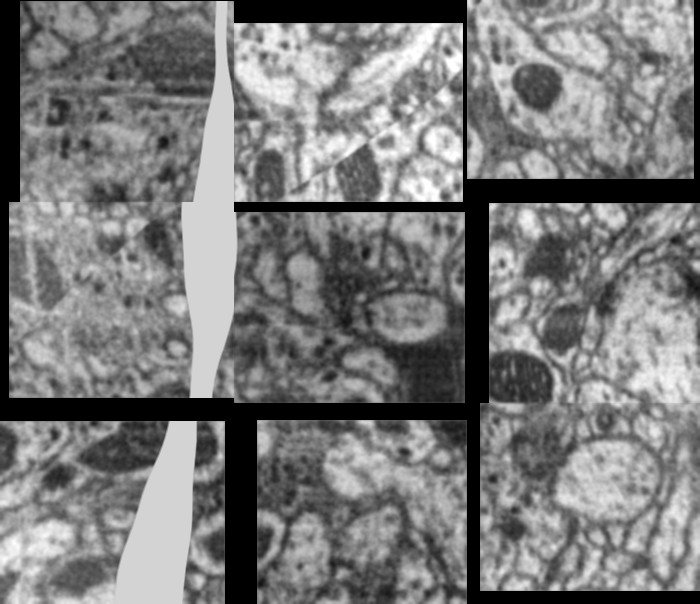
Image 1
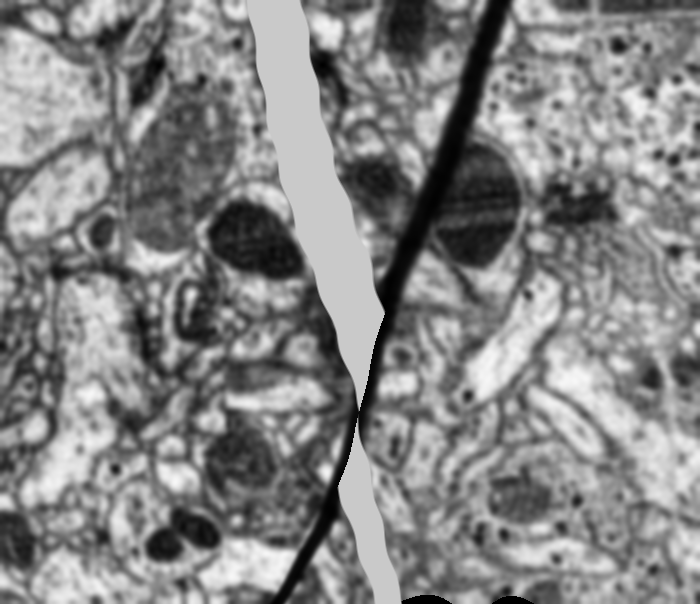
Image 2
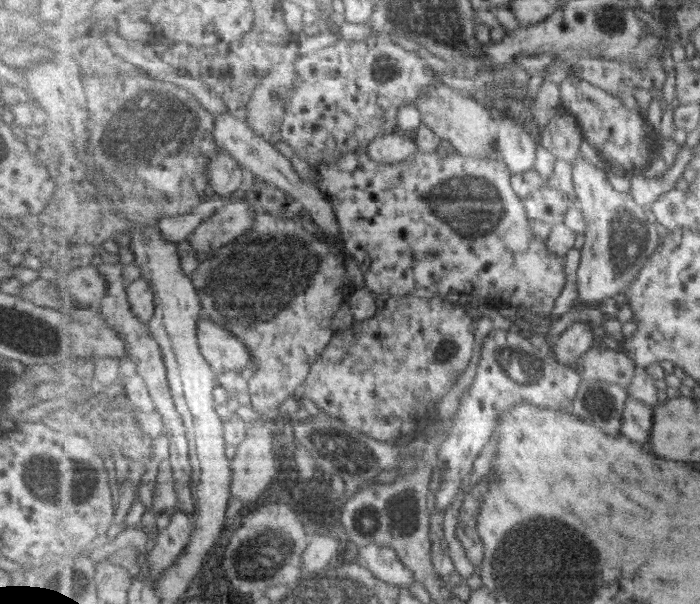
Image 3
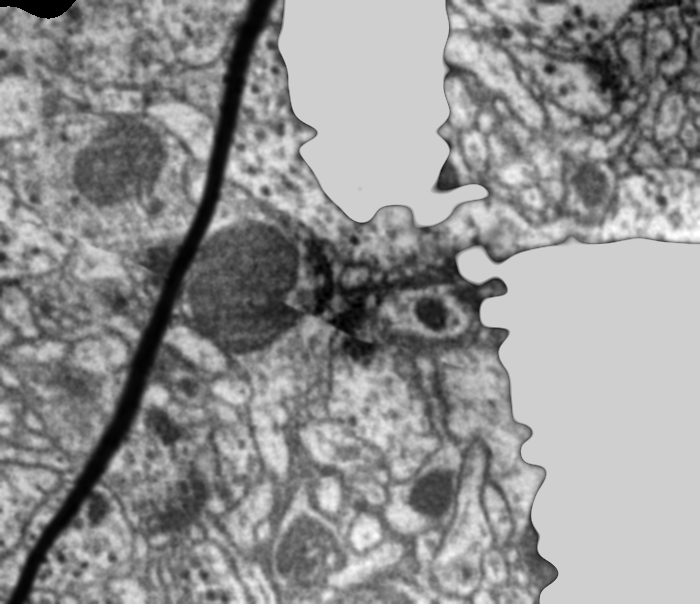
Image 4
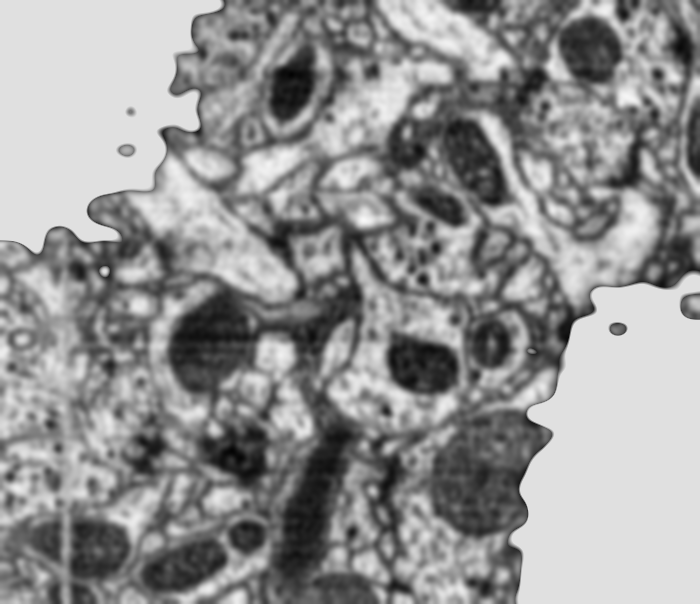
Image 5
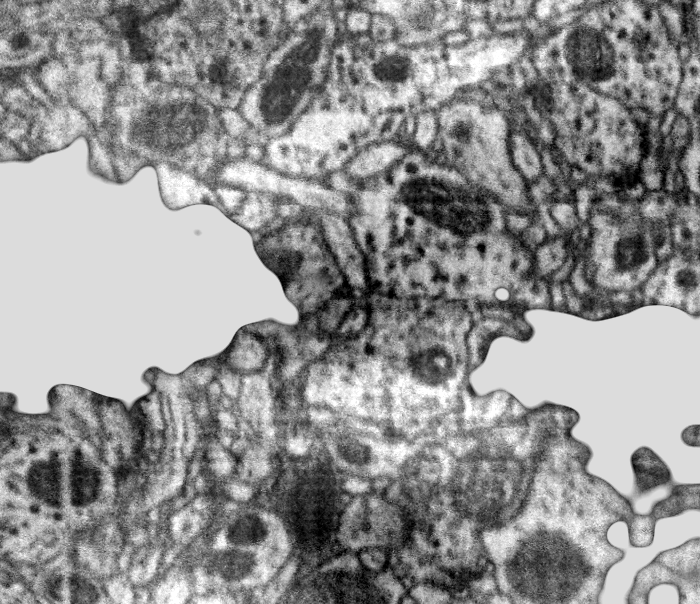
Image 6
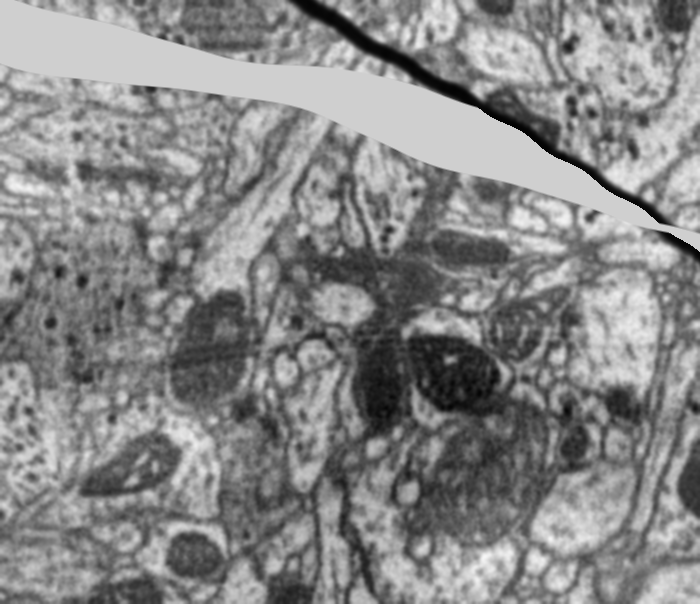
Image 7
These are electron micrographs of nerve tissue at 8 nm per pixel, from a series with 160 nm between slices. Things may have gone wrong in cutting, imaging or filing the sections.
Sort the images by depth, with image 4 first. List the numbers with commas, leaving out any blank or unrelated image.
4, 3, 6, 5, 2, 7, 1

